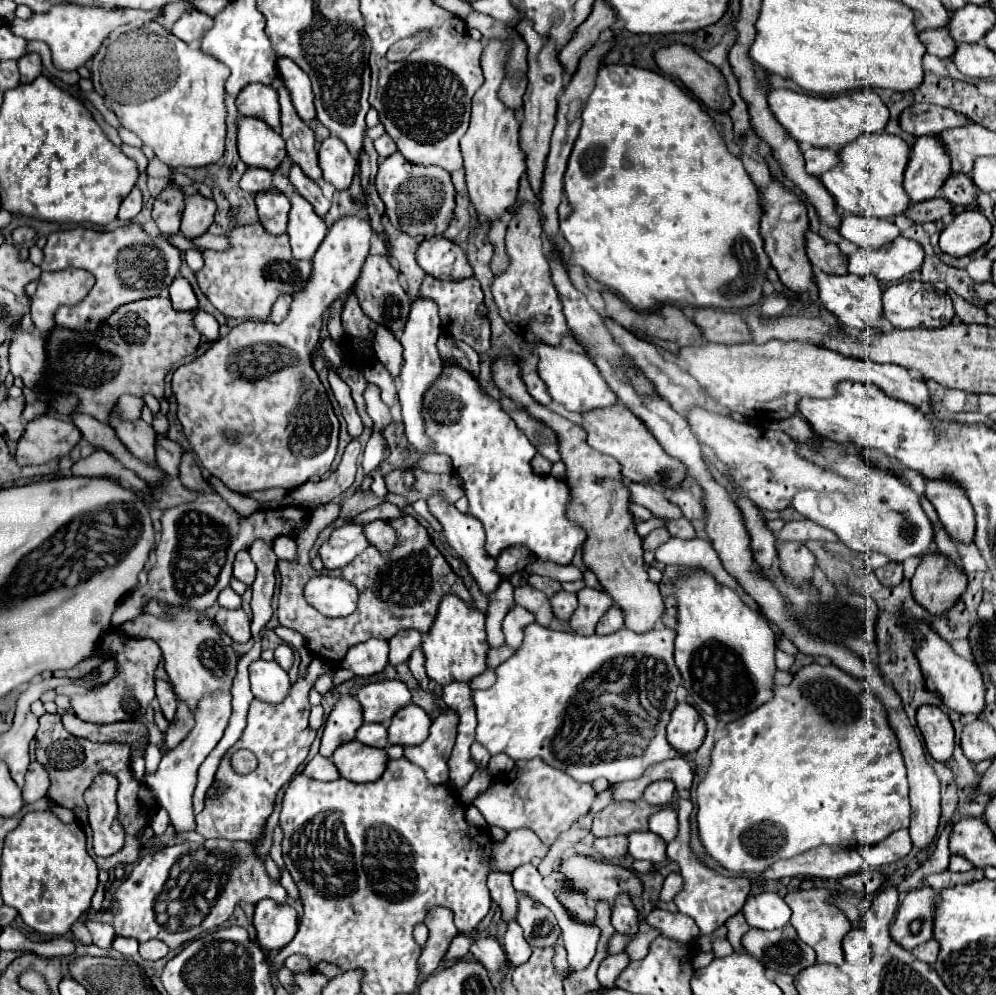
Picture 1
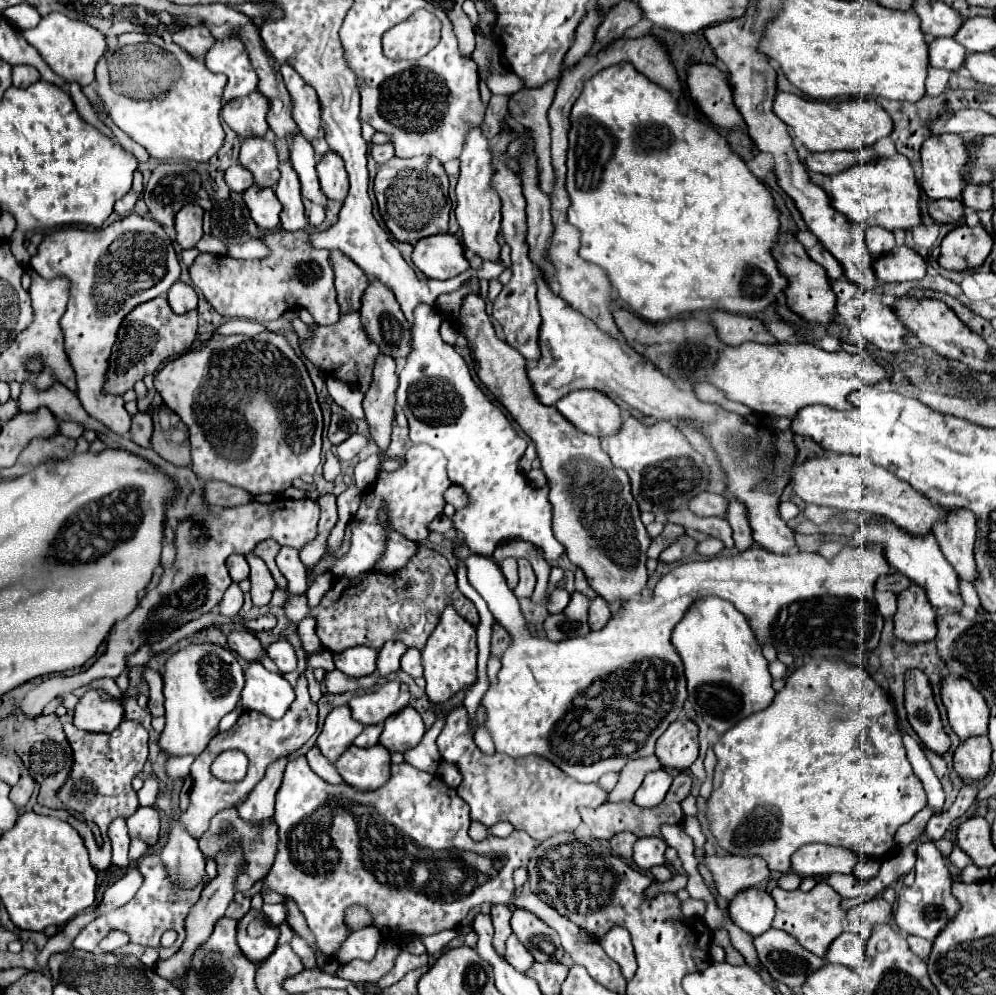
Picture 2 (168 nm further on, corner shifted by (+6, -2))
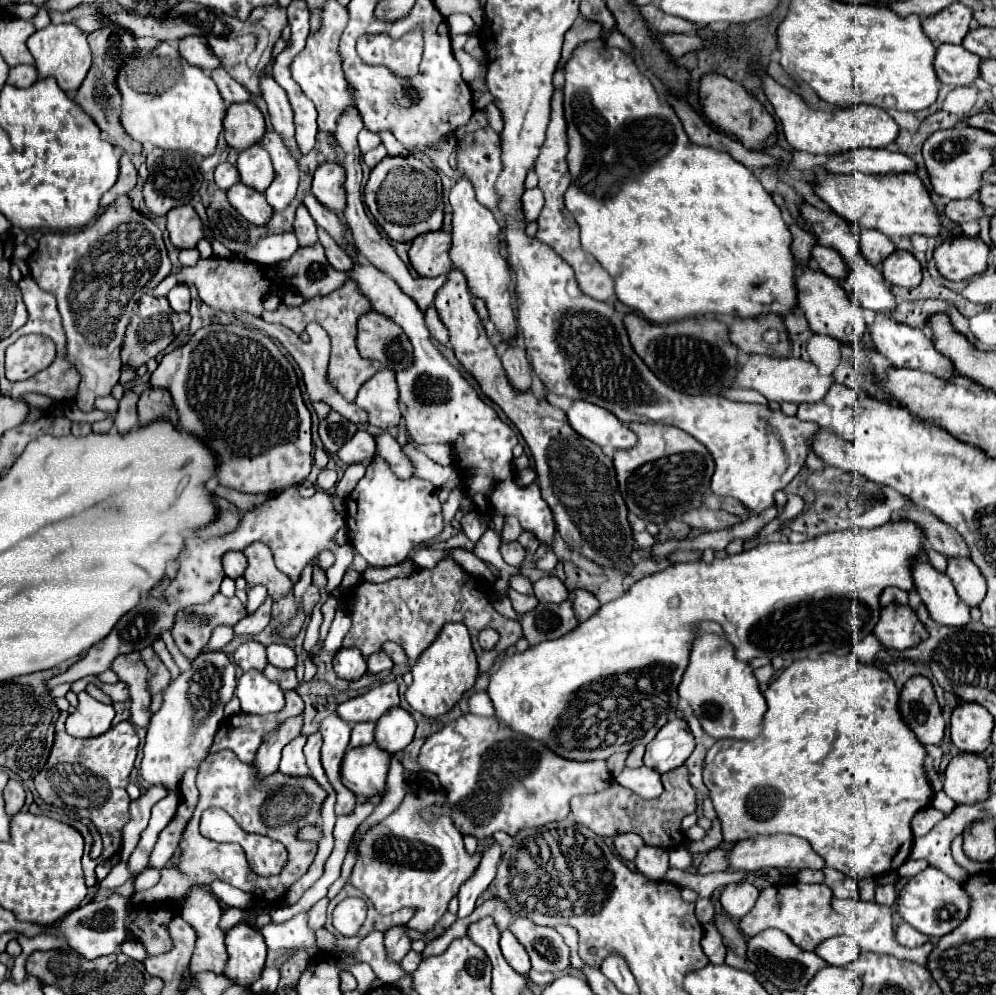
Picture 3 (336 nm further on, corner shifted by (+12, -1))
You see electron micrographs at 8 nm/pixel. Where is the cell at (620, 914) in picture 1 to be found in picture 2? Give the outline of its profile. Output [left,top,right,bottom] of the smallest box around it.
[599,927,637,979]

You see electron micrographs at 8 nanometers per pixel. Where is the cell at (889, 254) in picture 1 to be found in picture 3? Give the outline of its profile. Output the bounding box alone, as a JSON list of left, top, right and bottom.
[881,250,921,288]

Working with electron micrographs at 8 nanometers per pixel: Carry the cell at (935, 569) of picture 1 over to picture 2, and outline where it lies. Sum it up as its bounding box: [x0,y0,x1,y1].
[895,583,937,643]

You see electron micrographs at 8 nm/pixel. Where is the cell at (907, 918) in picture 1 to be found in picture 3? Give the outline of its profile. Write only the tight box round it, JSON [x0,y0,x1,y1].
[897,866,969,938]

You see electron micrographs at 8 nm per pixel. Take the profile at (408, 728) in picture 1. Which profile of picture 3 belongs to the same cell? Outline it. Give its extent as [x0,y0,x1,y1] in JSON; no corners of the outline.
[375,706,415,754]

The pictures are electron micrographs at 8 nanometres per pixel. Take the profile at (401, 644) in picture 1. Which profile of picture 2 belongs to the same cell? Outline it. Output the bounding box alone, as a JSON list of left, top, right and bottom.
[377,641,407,675]

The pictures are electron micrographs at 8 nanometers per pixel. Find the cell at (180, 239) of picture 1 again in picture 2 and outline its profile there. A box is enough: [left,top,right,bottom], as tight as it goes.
[195,234,226,255]

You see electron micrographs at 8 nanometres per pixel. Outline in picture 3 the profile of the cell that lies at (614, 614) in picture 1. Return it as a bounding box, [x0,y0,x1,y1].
[573,588,601,622]

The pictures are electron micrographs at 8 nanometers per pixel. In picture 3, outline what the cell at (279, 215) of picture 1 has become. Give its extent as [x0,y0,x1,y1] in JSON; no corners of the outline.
[227,182,273,226]

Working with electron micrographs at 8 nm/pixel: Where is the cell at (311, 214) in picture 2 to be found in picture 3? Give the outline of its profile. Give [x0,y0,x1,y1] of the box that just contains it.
[293,204,317,246]

